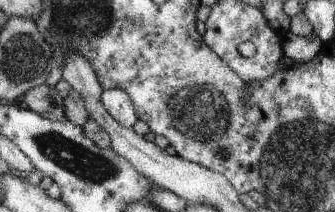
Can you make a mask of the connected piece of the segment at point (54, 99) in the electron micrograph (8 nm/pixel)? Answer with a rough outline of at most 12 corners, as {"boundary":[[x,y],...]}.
{"boundary":[[42,84],[24,94],[28,109],[44,118],[65,118],[63,98]]}

